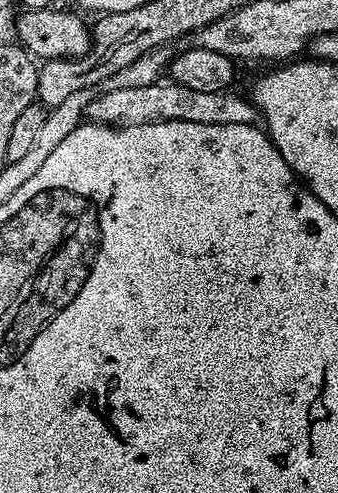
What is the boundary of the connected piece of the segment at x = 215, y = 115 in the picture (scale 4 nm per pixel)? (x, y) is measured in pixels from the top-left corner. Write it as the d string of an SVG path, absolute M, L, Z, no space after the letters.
M170 80L145 84L145 88L108 89L109 92L92 97L87 105L86 117L104 126L136 126L149 122L185 120L193 124L252 124L257 118L257 107L250 97L242 98L227 90L193 92Z

